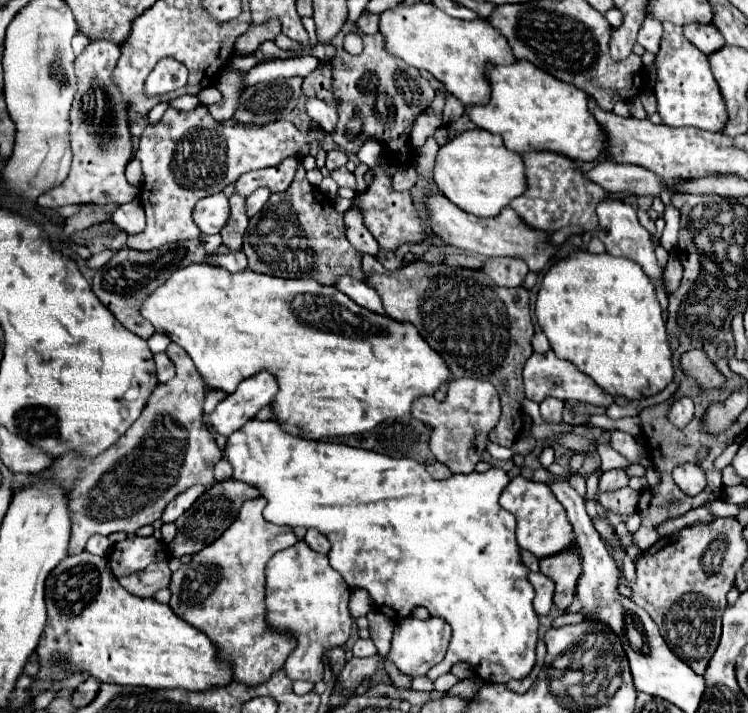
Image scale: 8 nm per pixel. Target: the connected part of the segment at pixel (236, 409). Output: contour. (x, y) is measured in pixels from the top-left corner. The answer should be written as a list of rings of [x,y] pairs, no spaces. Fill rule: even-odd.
[[[258,373],[238,385],[238,389],[222,399],[210,413],[208,425],[228,437],[238,431],[248,419],[252,419],[262,407],[266,407],[278,391],[278,383],[270,373]]]

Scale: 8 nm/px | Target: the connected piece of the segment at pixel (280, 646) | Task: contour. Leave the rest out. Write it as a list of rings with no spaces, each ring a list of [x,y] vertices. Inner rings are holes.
[[[264,497],[244,501],[234,525],[218,541],[194,555],[190,563],[172,573],[170,581],[172,599],[168,605],[172,611],[220,645],[220,653],[232,663],[234,681],[244,685],[264,683],[272,671],[282,669],[286,657],[294,651],[294,641],[286,633],[266,625],[264,569],[274,553],[296,545],[298,537],[290,527],[268,523],[262,517],[264,507]]]

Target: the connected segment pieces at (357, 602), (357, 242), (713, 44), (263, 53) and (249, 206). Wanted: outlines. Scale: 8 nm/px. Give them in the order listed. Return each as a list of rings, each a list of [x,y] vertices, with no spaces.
[[[354,589],[352,595],[350,595],[350,613],[352,617],[362,617],[362,615],[368,615],[370,611],[374,609],[374,603],[370,601],[370,595],[362,589]]]
[[[356,209],[346,211],[344,225],[346,225],[346,239],[354,245],[354,249],[358,249],[360,253],[370,253],[374,257],[380,253],[378,243],[374,241],[374,237],[370,237],[370,231],[362,221],[362,213],[358,213]]]
[[[690,23],[684,27],[684,37],[696,45],[704,55],[716,53],[718,49],[722,49],[726,45],[722,33],[714,27],[714,25],[698,25],[698,23]]]
[[[266,41],[256,53],[254,53],[254,57],[258,57],[258,59],[264,59],[264,57],[270,57],[270,55],[274,55],[274,57],[280,57],[280,59],[286,59],[286,57],[292,57],[292,53],[294,51],[280,51],[272,41]]]
[[[266,187],[256,189],[256,191],[246,199],[246,215],[248,215],[248,217],[256,215],[256,213],[262,209],[262,205],[268,201],[268,197],[270,197],[270,189],[266,189]]]

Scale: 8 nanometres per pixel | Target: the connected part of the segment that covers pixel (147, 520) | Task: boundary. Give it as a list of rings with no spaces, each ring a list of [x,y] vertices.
[[[170,343],[166,355],[176,367],[174,379],[160,383],[154,389],[154,395],[150,395],[138,421],[134,421],[134,425],[110,449],[106,449],[106,453],[100,453],[98,457],[64,453],[54,461],[46,475],[44,471],[36,475],[12,473],[12,493],[42,479],[50,479],[66,491],[72,521],[68,555],[82,553],[86,541],[96,533],[134,533],[136,529],[154,523],[162,517],[164,507],[176,495],[192,485],[210,485],[214,481],[212,465],[222,459],[222,453],[202,421],[206,395],[204,381],[180,345]]]

